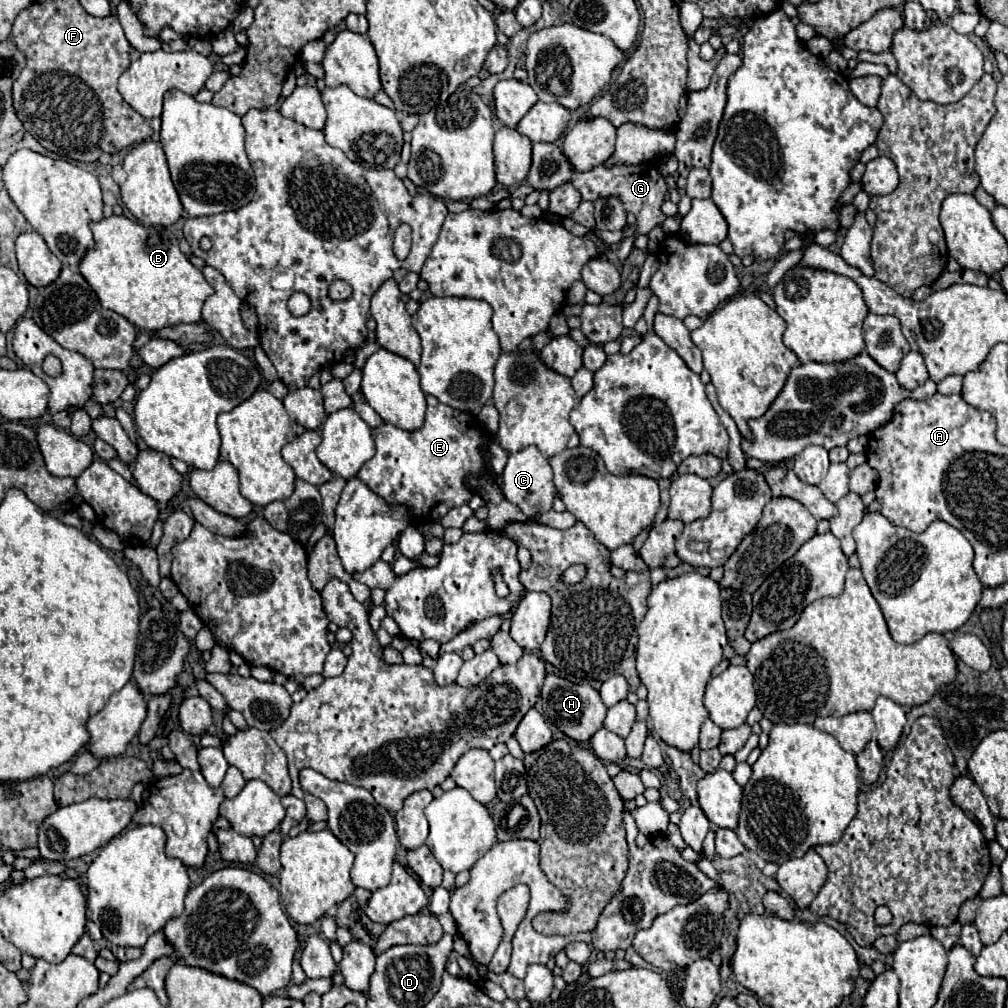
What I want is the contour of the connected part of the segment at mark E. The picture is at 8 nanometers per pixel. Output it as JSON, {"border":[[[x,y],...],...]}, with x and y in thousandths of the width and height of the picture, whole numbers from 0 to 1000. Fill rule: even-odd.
{"border":[[[424,393],[420,425],[402,429],[388,421],[380,421],[370,427],[370,437],[374,442],[372,452],[358,462],[354,472],[384,498],[406,502],[414,518],[420,518],[422,510],[424,518],[434,518],[447,504],[461,500],[467,494],[467,488],[461,484],[459,476],[467,468],[475,470],[481,466],[483,448],[489,450],[485,460],[489,460],[489,476],[493,480],[497,480],[497,468],[503,456],[503,448],[487,431],[481,435],[481,429],[469,411],[445,405],[430,393]]]}

